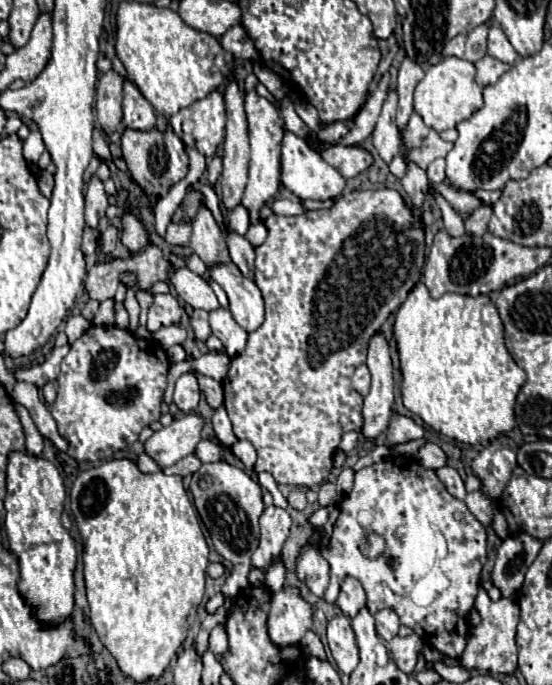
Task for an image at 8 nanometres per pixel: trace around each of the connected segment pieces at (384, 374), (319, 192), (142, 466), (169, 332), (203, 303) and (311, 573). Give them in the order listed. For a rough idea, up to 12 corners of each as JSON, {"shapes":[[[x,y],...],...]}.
{"shapes":[[[387,338],[369,340],[371,390],[363,404],[365,438],[393,414],[393,366]],[[283,130],[281,182],[301,200],[337,198],[343,174]],[[141,454],[137,466],[143,472],[159,472],[159,466],[151,456]],[[167,326],[153,332],[163,350],[185,340],[181,326]],[[175,268],[179,298],[205,312],[221,308],[211,286],[189,268]],[[307,542],[295,560],[295,574],[315,596],[323,596],[329,566]]]}

